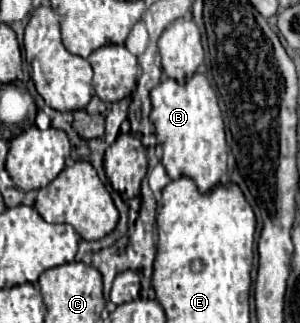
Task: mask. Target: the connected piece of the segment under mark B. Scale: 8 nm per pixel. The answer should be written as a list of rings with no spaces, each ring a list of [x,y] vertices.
[[[196,73],[188,83],[180,85],[174,79],[164,79],[150,93],[152,113],[150,121],[156,127],[156,139],[162,145],[162,165],[170,179],[190,177],[200,193],[212,191],[222,173],[226,173],[226,135],[222,111],[218,107],[216,93],[212,91],[208,79]]]

